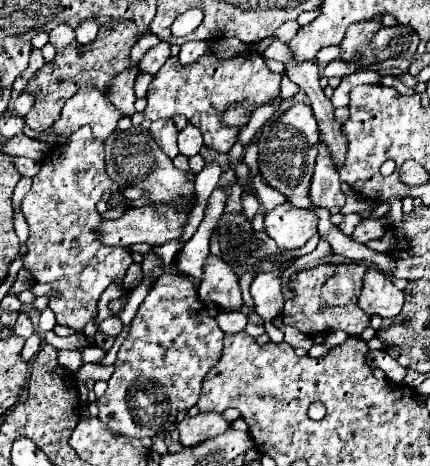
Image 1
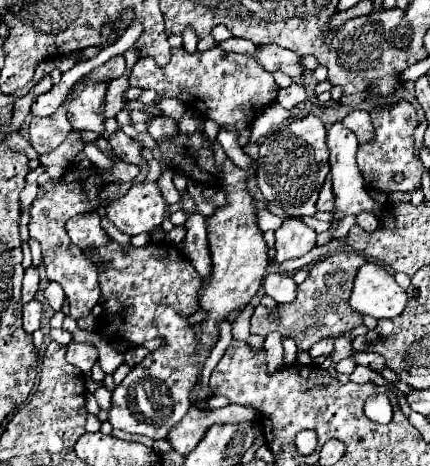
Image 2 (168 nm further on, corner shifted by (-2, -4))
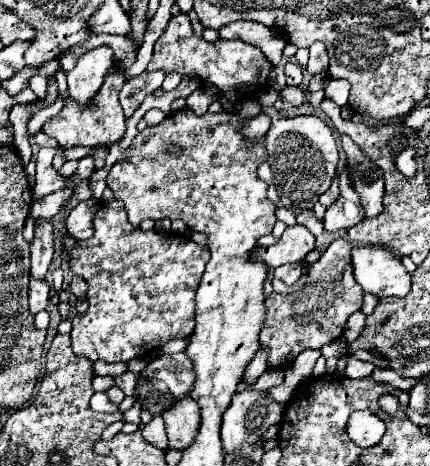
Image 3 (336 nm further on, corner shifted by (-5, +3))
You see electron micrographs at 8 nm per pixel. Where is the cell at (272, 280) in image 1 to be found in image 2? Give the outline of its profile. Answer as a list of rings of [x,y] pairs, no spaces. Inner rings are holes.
[[[268,273],[262,287],[276,303],[290,303],[296,299],[296,283],[286,273]]]

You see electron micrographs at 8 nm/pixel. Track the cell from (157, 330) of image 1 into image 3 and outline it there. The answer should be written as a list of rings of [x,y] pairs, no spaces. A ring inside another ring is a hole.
[[[179,352],[179,354],[161,354],[155,360],[151,360],[145,366],[145,370],[137,376],[135,400],[141,404],[143,410],[149,410],[151,414],[163,414],[177,400],[181,400],[181,398],[191,394],[193,380],[195,380],[193,362],[189,360],[189,356],[185,352]]]

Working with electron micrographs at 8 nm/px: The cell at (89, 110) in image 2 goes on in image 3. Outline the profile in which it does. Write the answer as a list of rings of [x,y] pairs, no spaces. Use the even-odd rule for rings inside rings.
[[[107,46],[93,48],[79,56],[77,66],[67,72],[69,96],[79,104],[87,104],[99,92],[113,62],[113,50]]]

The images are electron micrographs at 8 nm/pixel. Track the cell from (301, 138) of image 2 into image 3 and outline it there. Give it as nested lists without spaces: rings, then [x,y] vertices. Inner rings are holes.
[[[273,108],[267,114],[271,116],[271,128],[265,134],[265,150],[273,172],[273,184],[279,192],[279,206],[293,212],[313,208],[317,198],[329,188],[337,170],[339,154],[333,132],[329,124],[315,114],[281,118],[281,114]]]

